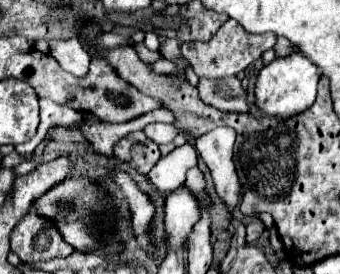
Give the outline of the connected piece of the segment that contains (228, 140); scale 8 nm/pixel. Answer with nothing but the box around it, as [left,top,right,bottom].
[196,126,240,208]

